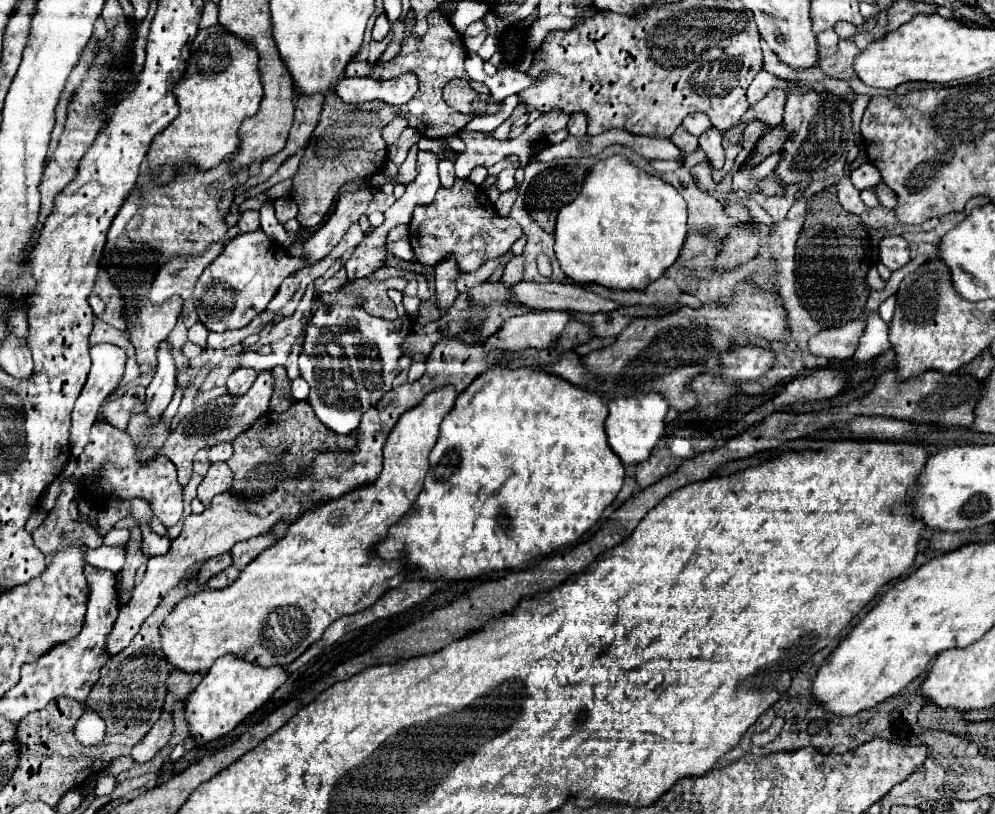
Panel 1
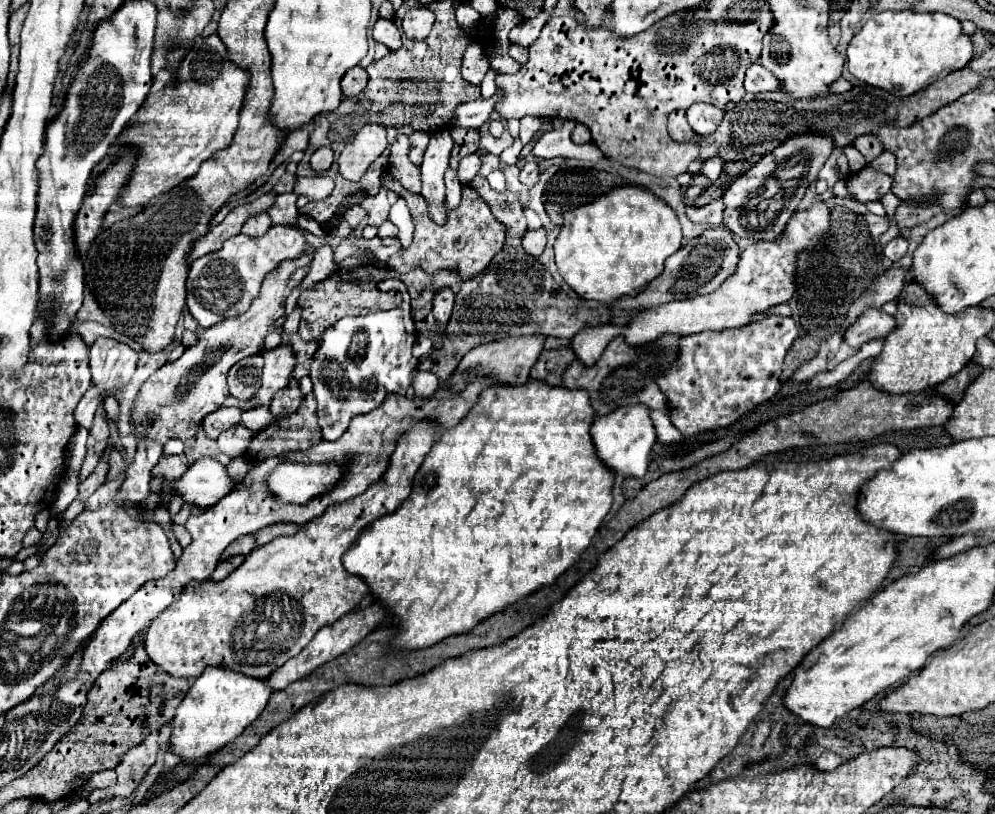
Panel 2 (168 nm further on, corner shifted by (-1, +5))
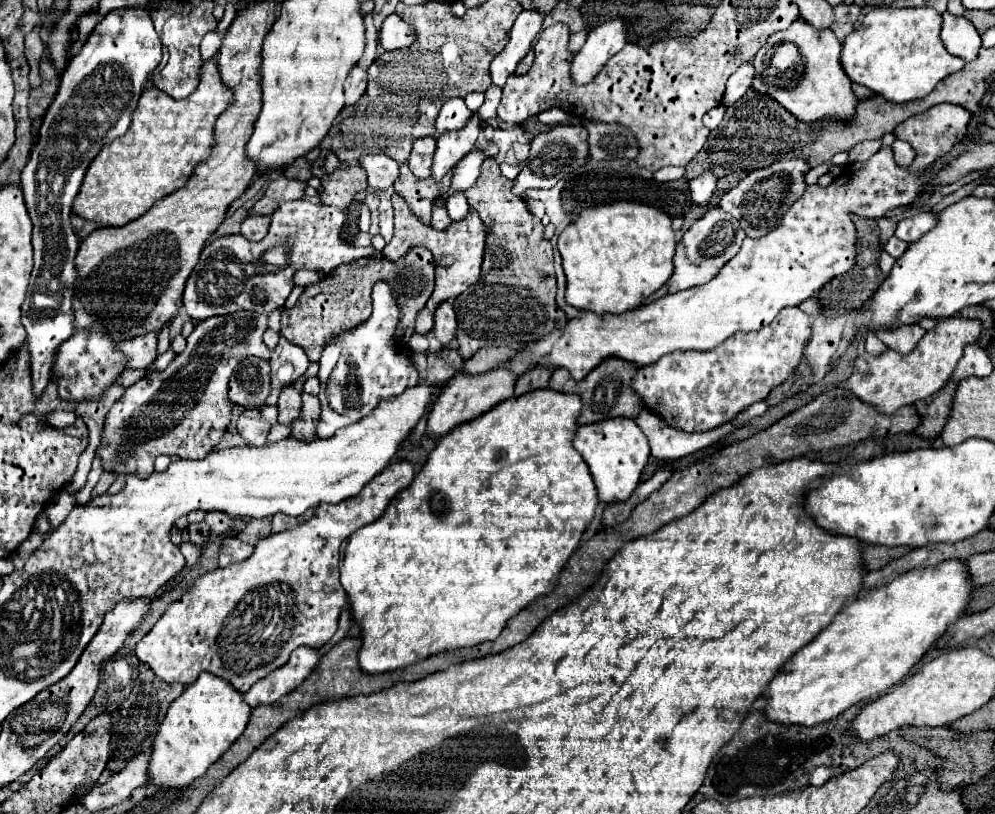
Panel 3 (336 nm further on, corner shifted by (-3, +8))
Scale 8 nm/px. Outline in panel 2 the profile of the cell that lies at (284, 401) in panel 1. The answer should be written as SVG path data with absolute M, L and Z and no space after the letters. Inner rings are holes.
M292 378L290 384L272 398L270 412L272 412L276 418L294 414L294 412L300 408L302 398L304 398L304 396L302 396L302 392L300 392L300 388L298 388L298 382Z

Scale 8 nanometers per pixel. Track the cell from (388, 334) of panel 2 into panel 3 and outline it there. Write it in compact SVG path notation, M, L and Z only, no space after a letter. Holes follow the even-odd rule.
M378 281L372 289L372 315L360 325L328 339L320 357L320 393L322 415L318 423L318 437L328 439L338 429L358 423L374 411L380 401L394 399L404 389L418 385L418 371L412 359L402 353L396 341L396 327L400 321L400 307L386 281Z

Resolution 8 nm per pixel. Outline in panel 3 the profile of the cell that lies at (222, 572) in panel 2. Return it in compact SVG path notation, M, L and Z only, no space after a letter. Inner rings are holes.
M238 537L226 539L220 545L220 567L228 567L232 563L240 563L252 555L254 547L248 543L242 543Z

